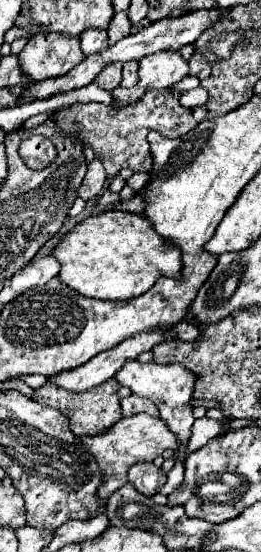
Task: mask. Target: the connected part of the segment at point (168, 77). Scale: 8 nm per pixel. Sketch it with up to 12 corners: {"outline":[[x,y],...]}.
{"outline":[[178,51],[140,59],[138,83],[116,89],[122,105],[146,91],[166,89],[188,75]]}

